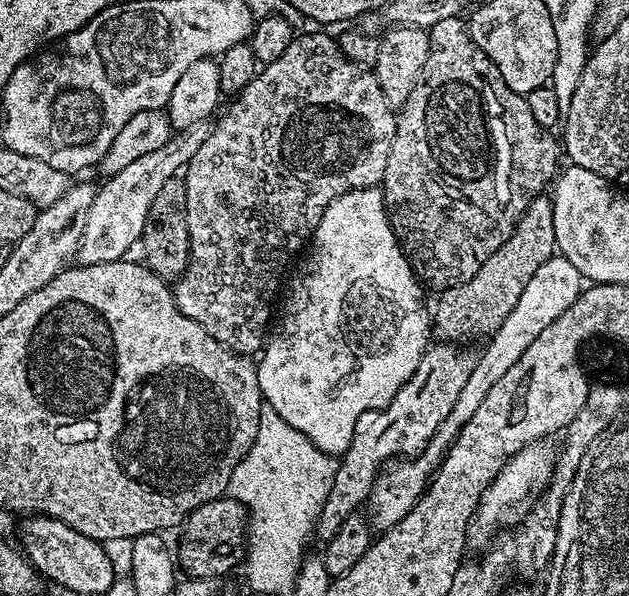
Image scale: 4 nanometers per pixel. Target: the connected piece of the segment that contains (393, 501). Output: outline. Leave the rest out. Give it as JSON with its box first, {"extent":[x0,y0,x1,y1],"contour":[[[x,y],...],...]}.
{"extent":[367,256,583,531],"contour":[[[560,256],[547,259],[540,266],[539,272],[535,272],[535,276],[527,280],[527,288],[523,288],[523,296],[519,296],[519,304],[515,304],[511,316],[507,316],[507,320],[503,320],[503,324],[484,343],[485,351],[480,351],[477,367],[471,372],[463,392],[459,392],[459,400],[455,400],[451,416],[447,416],[447,420],[439,424],[435,436],[420,454],[412,460],[402,461],[405,463],[394,470],[386,469],[378,474],[367,501],[367,518],[374,531],[390,530],[395,524],[399,524],[399,520],[403,520],[403,516],[407,516],[407,512],[411,512],[411,508],[415,508],[431,481],[431,475],[440,467],[442,459],[456,441],[457,434],[465,427],[467,420],[475,416],[475,408],[483,404],[483,396],[487,396],[487,392],[491,392],[491,388],[495,388],[495,384],[506,374],[507,368],[511,368],[511,364],[515,364],[515,360],[519,360],[519,356],[523,356],[523,352],[531,348],[531,343],[538,338],[539,332],[543,332],[543,328],[550,324],[555,324],[555,320],[559,320],[559,316],[563,316],[563,312],[567,312],[567,308],[575,304],[582,289],[583,279],[579,268],[575,268],[571,260]]]}

